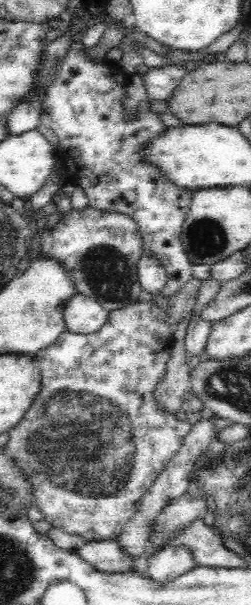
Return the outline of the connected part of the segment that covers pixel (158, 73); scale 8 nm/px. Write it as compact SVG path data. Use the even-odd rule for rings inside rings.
M166 64L160 67L150 67L141 77L148 97L166 101L172 96L180 80L188 73L186 68Z

